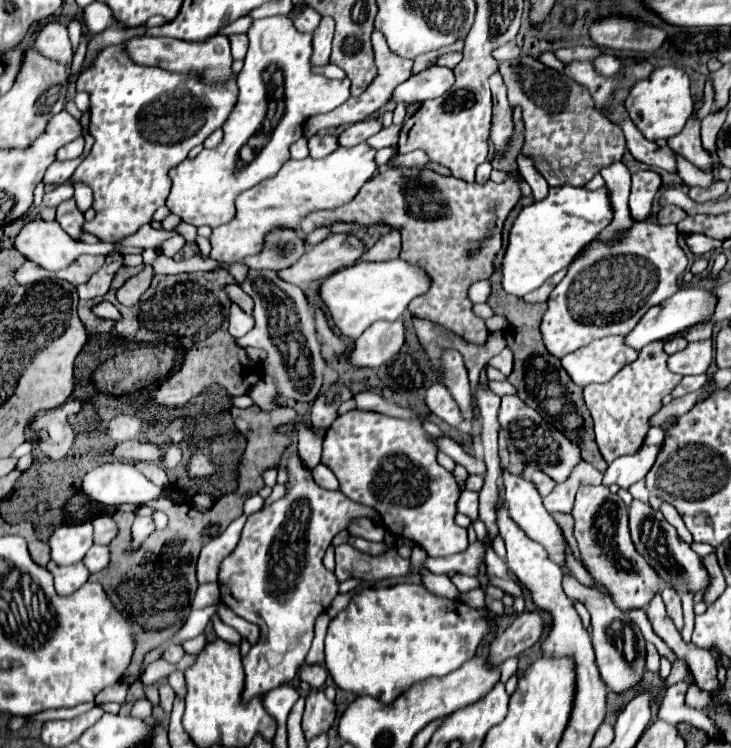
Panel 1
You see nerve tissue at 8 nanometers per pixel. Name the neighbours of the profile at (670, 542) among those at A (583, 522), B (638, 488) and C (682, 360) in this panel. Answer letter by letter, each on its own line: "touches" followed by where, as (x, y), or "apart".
A: touches (639, 552)
B: touches (640, 500)
C: apart

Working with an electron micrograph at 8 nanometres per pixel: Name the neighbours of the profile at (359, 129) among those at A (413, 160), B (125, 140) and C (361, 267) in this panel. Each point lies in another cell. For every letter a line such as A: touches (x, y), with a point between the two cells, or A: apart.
A: apart
B: apart
C: apart

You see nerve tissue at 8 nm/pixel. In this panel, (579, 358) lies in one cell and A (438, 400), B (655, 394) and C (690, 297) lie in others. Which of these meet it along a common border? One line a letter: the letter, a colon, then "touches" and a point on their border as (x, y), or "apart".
A: apart
B: touches (613, 375)
C: touches (628, 346)

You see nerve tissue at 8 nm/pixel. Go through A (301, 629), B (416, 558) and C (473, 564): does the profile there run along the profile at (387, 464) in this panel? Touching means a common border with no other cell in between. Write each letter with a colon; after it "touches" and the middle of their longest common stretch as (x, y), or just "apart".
A: touches (362, 504)
B: touches (422, 548)
C: touches (449, 555)

